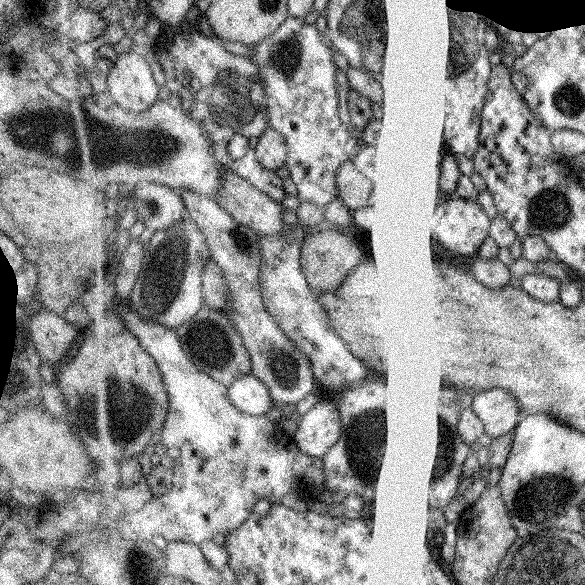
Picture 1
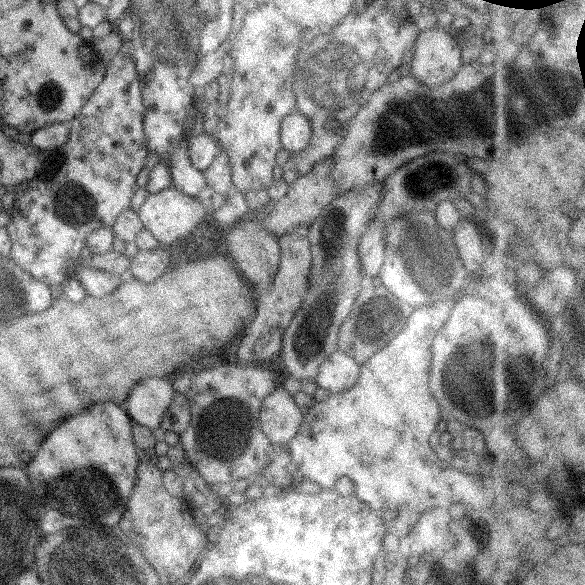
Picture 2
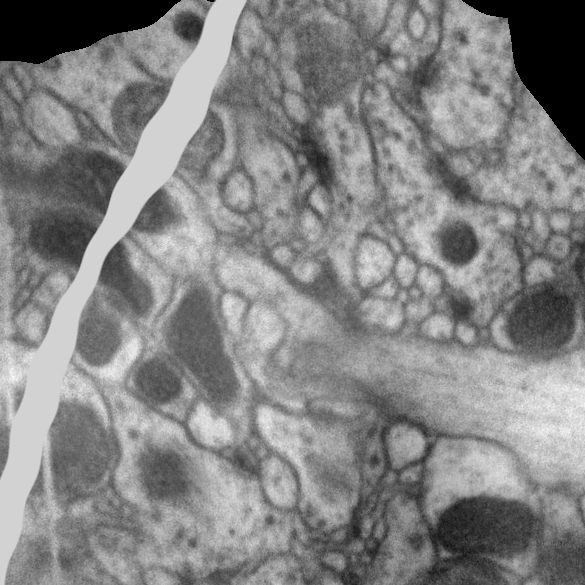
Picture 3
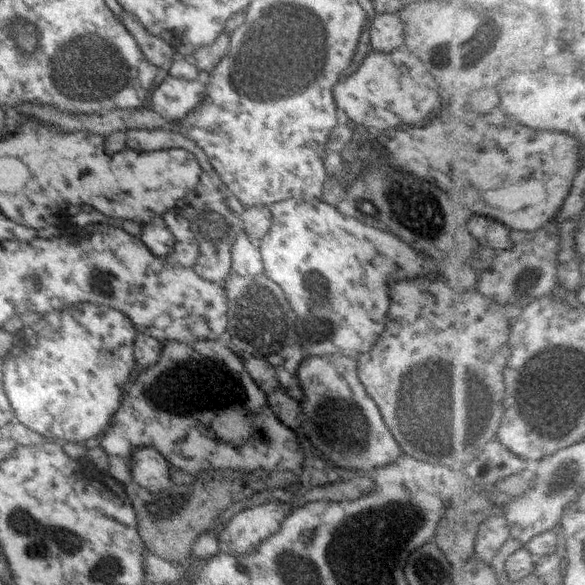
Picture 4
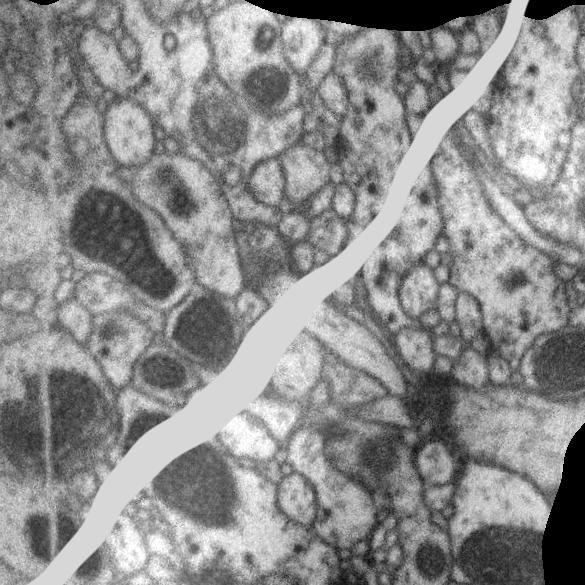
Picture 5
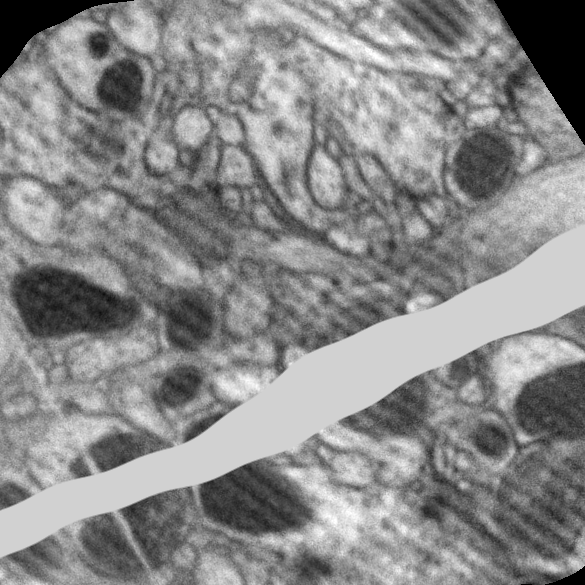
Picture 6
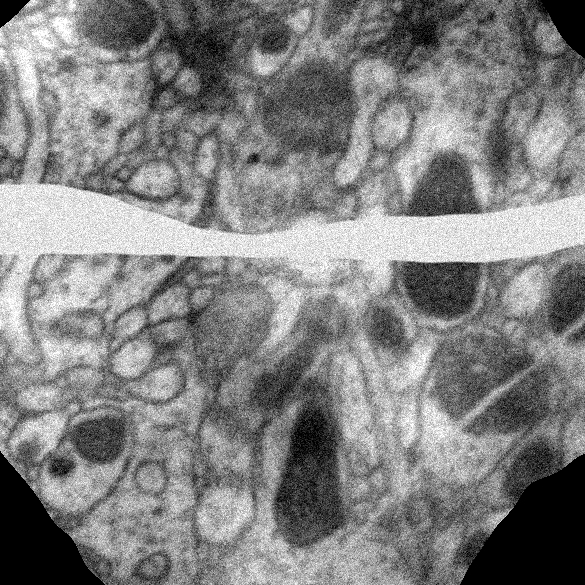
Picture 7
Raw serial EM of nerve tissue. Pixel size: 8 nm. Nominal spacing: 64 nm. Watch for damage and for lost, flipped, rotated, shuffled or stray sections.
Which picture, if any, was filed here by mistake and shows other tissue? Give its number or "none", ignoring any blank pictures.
4

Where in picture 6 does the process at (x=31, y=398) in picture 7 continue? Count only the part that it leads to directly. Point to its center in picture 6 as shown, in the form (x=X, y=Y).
(x=177, y=44)

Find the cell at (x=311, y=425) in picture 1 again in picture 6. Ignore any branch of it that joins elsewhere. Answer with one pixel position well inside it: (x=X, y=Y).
(x=349, y=467)

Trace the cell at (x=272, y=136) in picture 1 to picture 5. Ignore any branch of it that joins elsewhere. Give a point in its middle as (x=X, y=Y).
(x=268, y=183)

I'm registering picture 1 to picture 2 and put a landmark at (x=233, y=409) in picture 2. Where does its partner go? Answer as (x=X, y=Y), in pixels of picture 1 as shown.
(x=365, y=423)

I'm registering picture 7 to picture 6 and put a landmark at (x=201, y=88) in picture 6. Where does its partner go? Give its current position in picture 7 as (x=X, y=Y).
(x=92, y=363)

